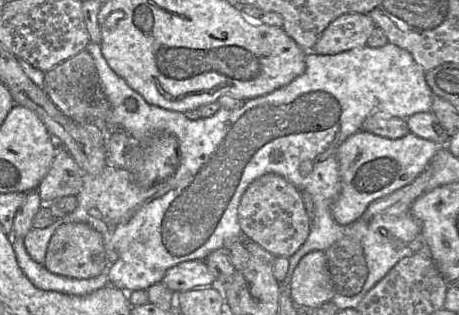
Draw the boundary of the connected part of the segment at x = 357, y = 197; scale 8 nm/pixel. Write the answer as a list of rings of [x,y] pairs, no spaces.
[[[358,131],[337,149],[340,192],[332,206],[332,217],[339,225],[348,225],[365,213],[375,200],[412,183],[430,164],[440,147],[433,141],[408,133],[400,139],[388,139]]]

